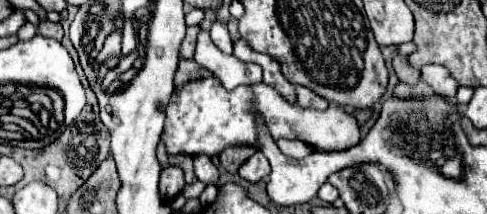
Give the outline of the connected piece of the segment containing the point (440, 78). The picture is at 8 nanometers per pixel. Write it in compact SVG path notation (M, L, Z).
M426 65L422 69L422 81L426 85L430 85L438 95L442 95L446 99L456 97L458 83L454 81L454 77L442 65Z

